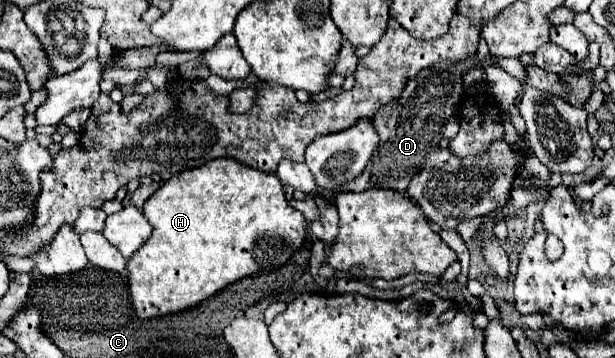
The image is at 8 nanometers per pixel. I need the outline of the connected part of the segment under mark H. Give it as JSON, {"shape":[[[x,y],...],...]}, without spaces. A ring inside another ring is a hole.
{"shape":[[[213,159],[197,169],[189,169],[189,171],[181,171],[181,175],[175,175],[173,179],[165,181],[151,197],[149,201],[143,205],[143,215],[147,217],[147,221],[153,225],[153,233],[149,237],[149,241],[127,261],[127,279],[129,279],[129,291],[131,291],[131,303],[133,303],[133,309],[137,313],[137,317],[141,319],[153,319],[153,317],[163,317],[163,315],[169,315],[169,313],[179,313],[183,309],[189,309],[205,301],[205,293],[209,293],[211,285],[213,285],[213,293],[227,287],[229,283],[235,283],[247,275],[253,275],[253,273],[265,273],[265,271],[271,271],[271,269],[277,269],[281,267],[305,241],[305,235],[307,235],[307,221],[305,217],[295,211],[289,201],[285,199],[285,191],[283,191],[283,185],[281,181],[277,179],[275,173],[261,173],[253,167],[245,167],[243,163],[237,163],[235,159]]]}

